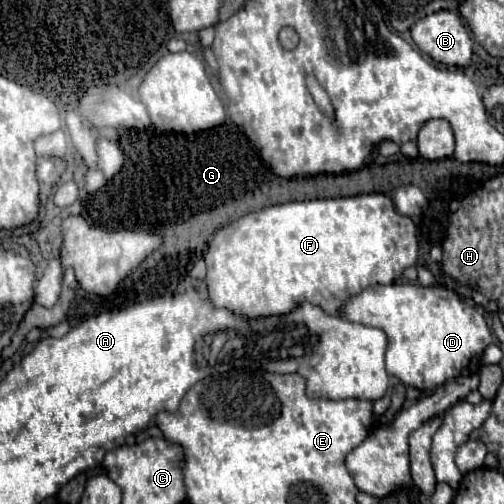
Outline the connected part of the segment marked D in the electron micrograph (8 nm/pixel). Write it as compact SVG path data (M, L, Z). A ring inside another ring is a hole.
M420 284L372 286L346 302L344 316L350 322L382 328L388 336L388 374L418 390L436 390L460 374L476 374L482 352L492 344L492 330L482 310L470 306L442 284L428 288Z

